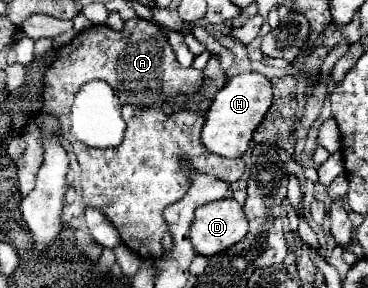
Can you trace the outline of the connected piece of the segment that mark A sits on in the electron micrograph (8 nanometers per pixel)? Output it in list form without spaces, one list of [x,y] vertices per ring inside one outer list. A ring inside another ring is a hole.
[[[132,18],[124,24],[122,32],[114,32],[108,26],[92,26],[90,30],[80,32],[70,44],[62,46],[57,55],[44,76],[44,102],[39,113],[58,116],[60,136],[74,146],[80,164],[82,204],[86,208],[102,210],[118,230],[122,244],[142,260],[156,264],[164,256],[162,236],[168,232],[162,212],[188,190],[188,178],[182,174],[178,158],[184,156],[200,172],[208,172],[226,182],[242,178],[246,164],[242,160],[216,156],[204,148],[200,142],[200,130],[204,126],[202,114],[190,110],[174,114],[162,112],[162,102],[168,96],[178,92],[198,92],[202,86],[202,72],[184,70],[176,62],[164,32],[150,20]],[[92,78],[108,82],[122,104],[126,132],[116,148],[90,148],[78,142],[72,134],[70,112],[74,96]]]

